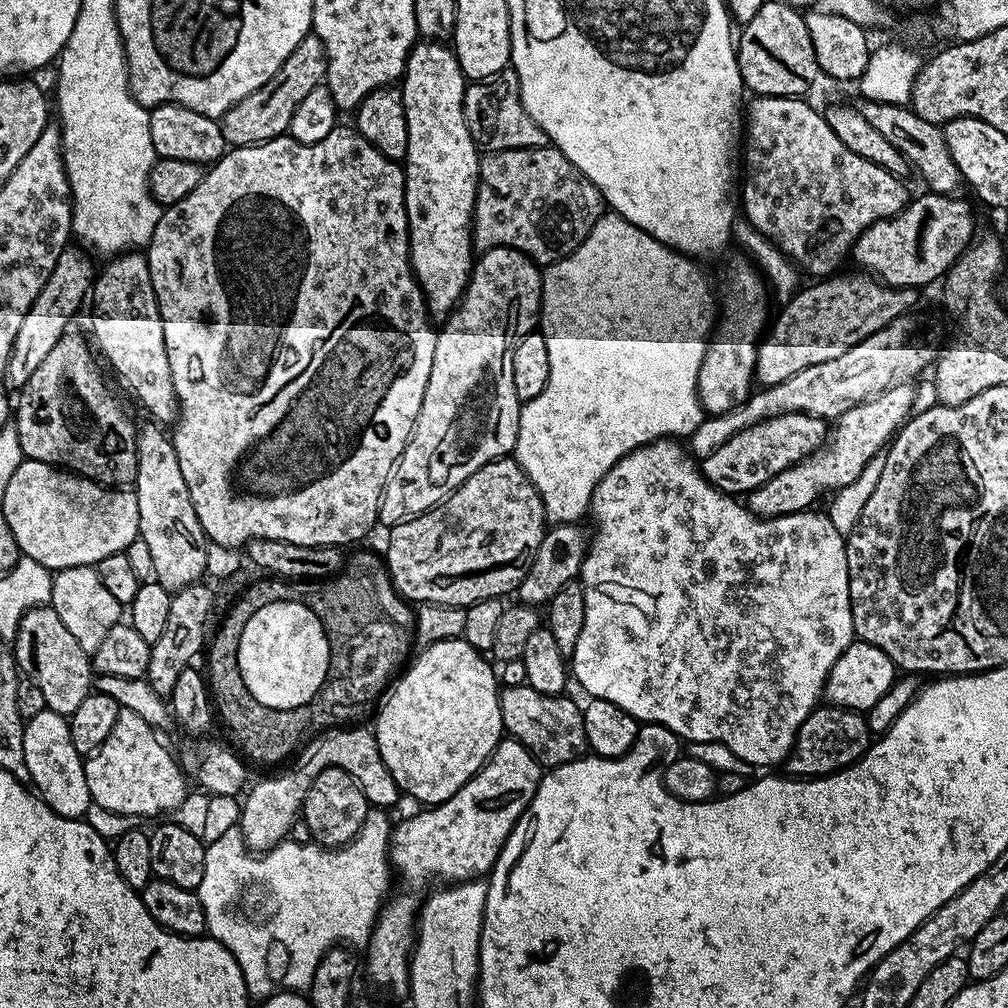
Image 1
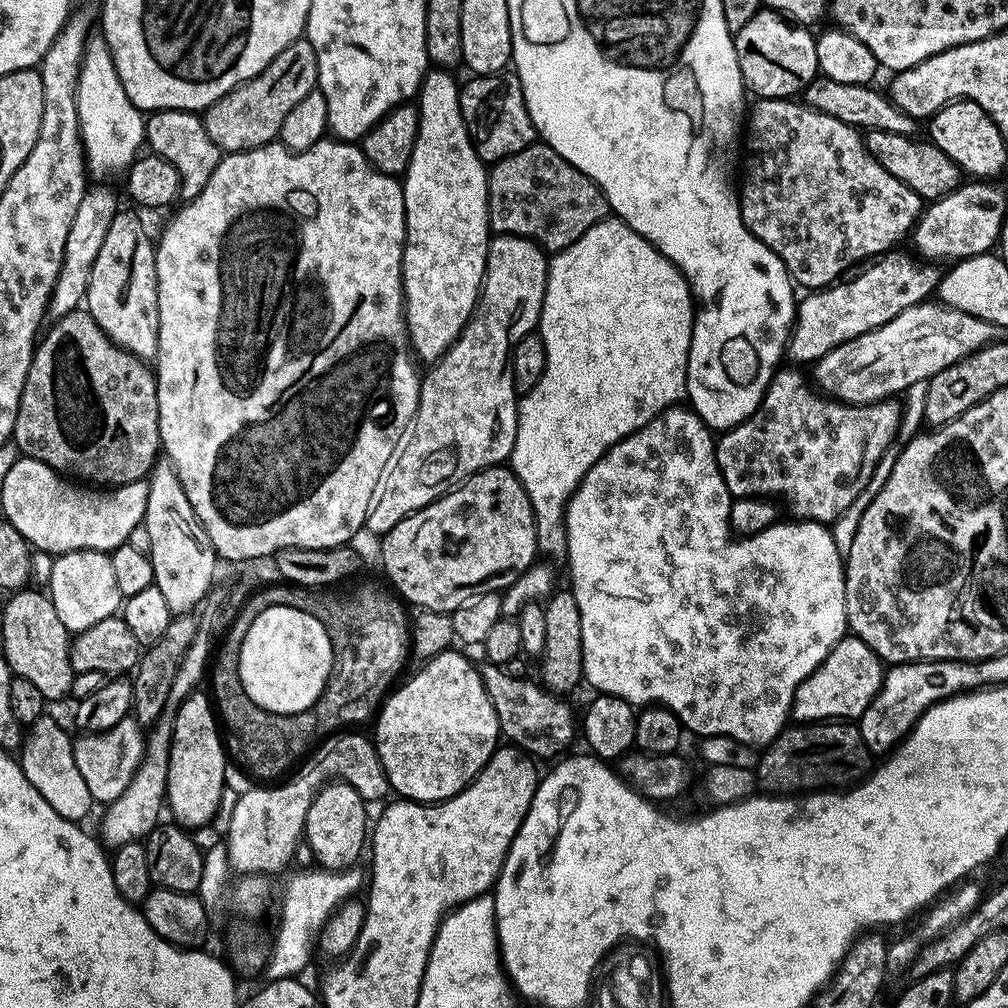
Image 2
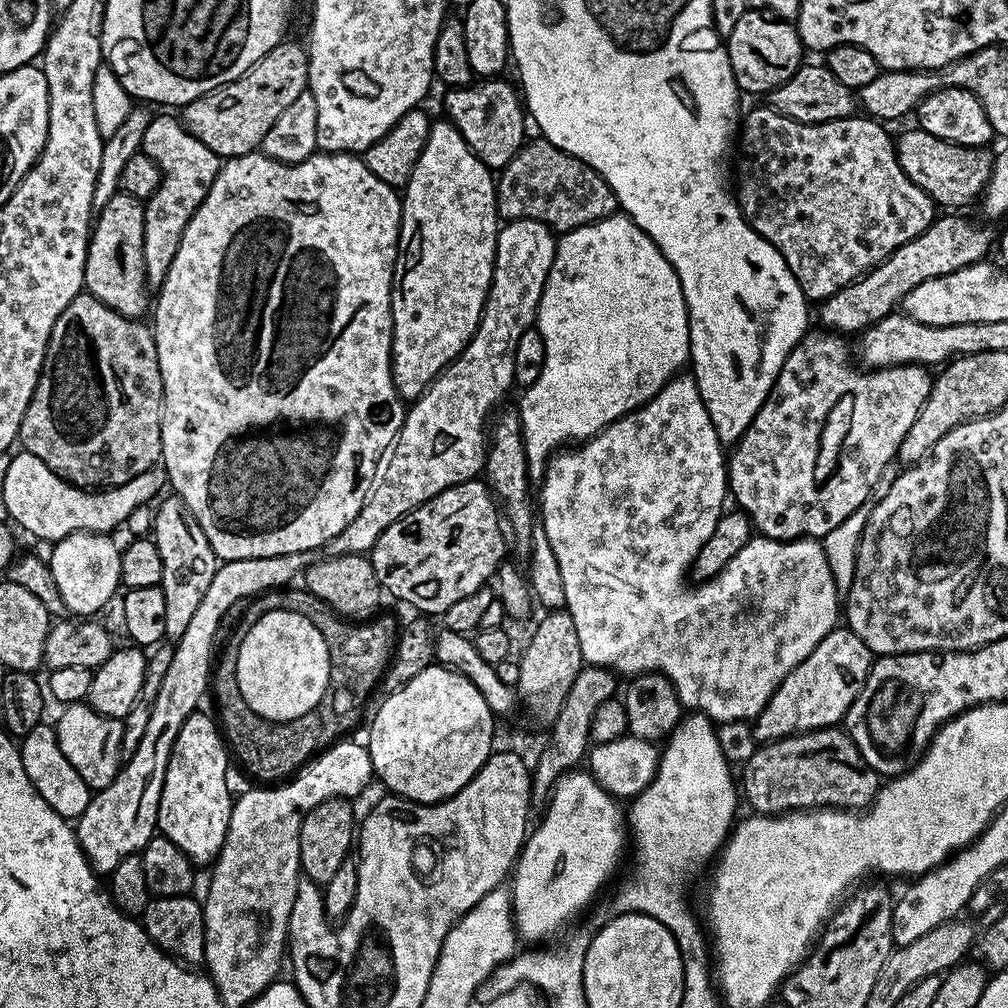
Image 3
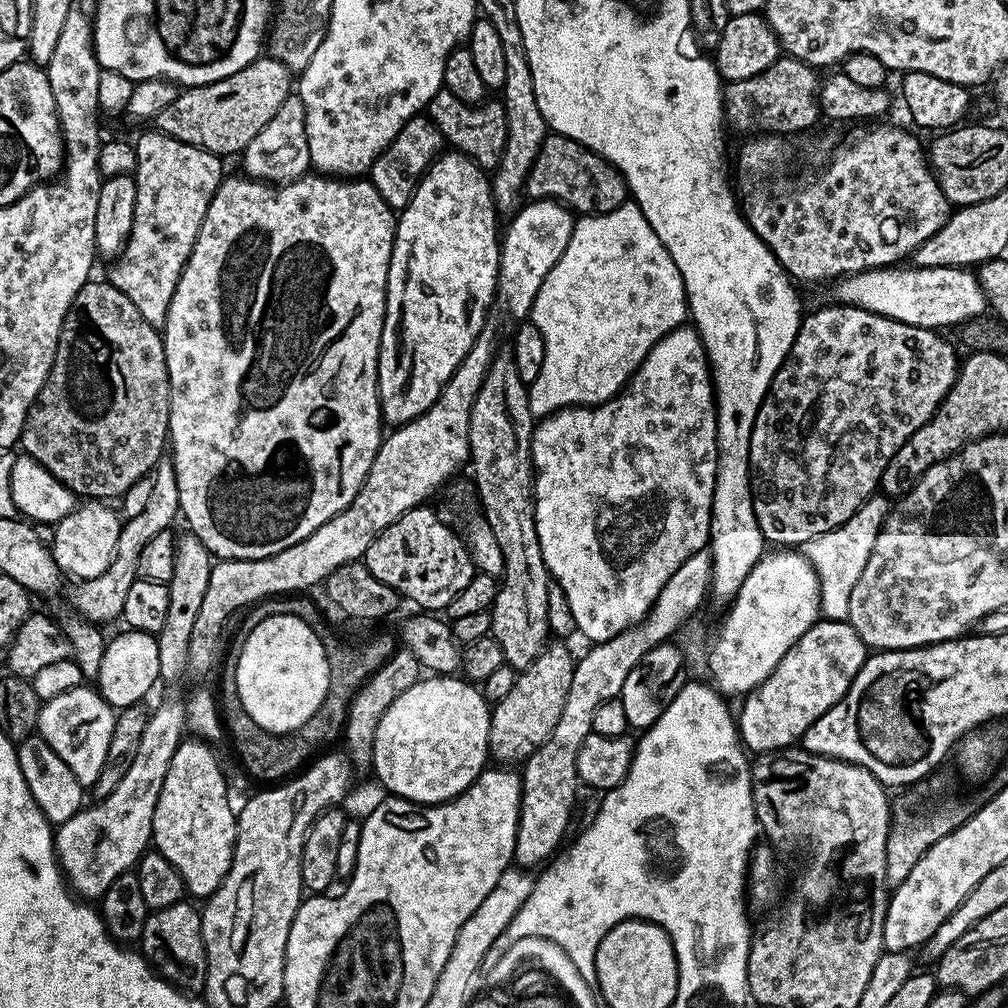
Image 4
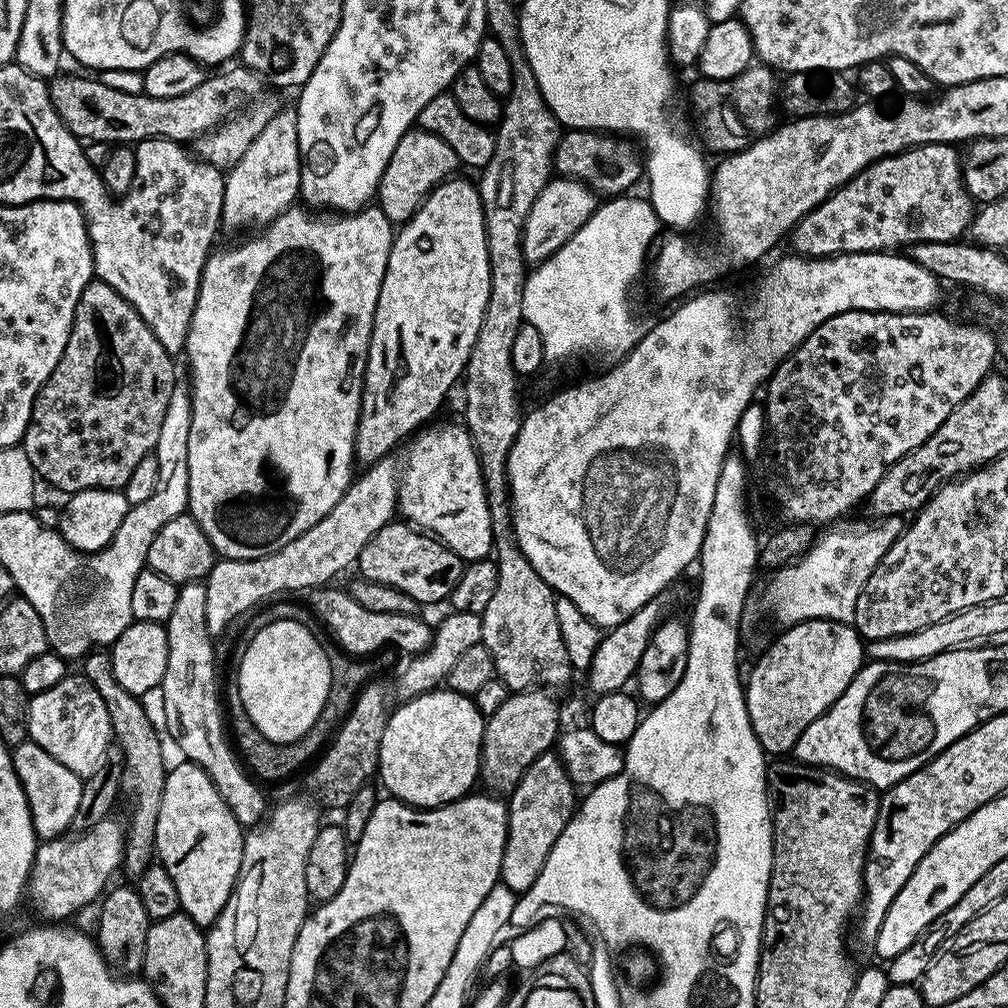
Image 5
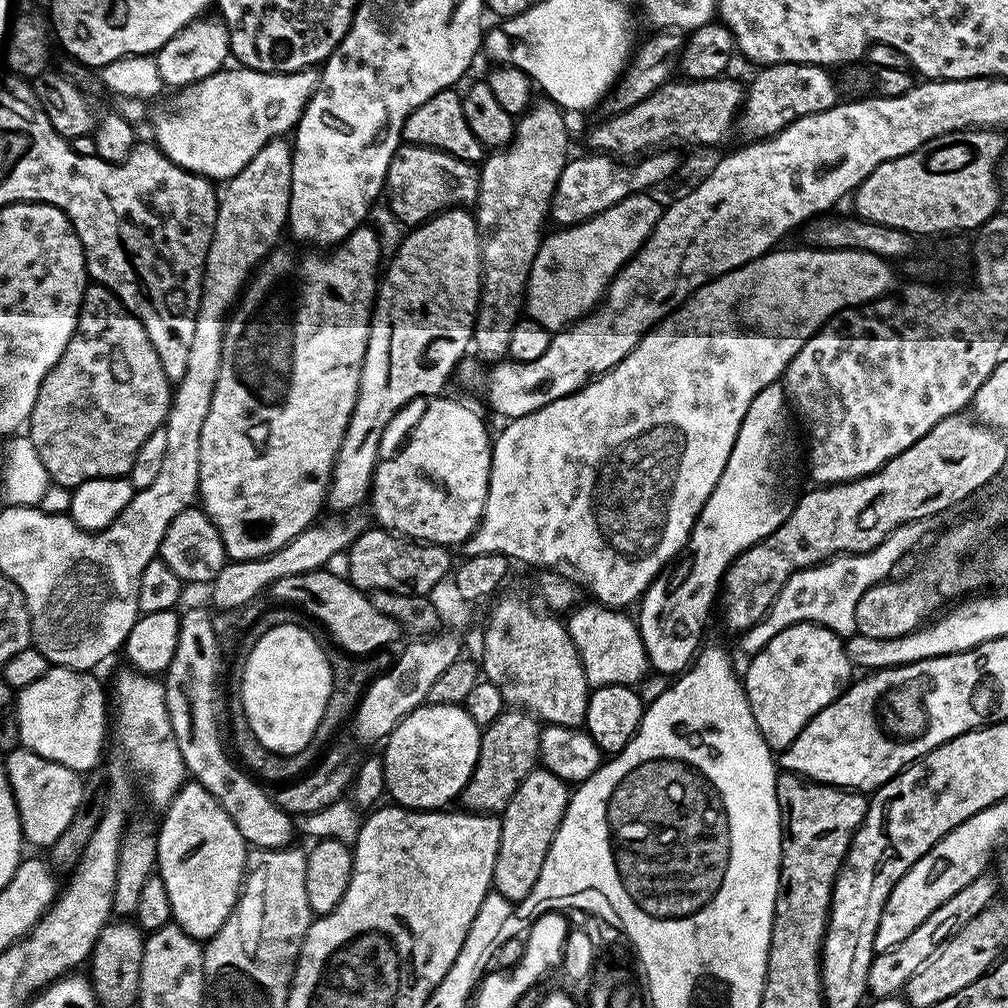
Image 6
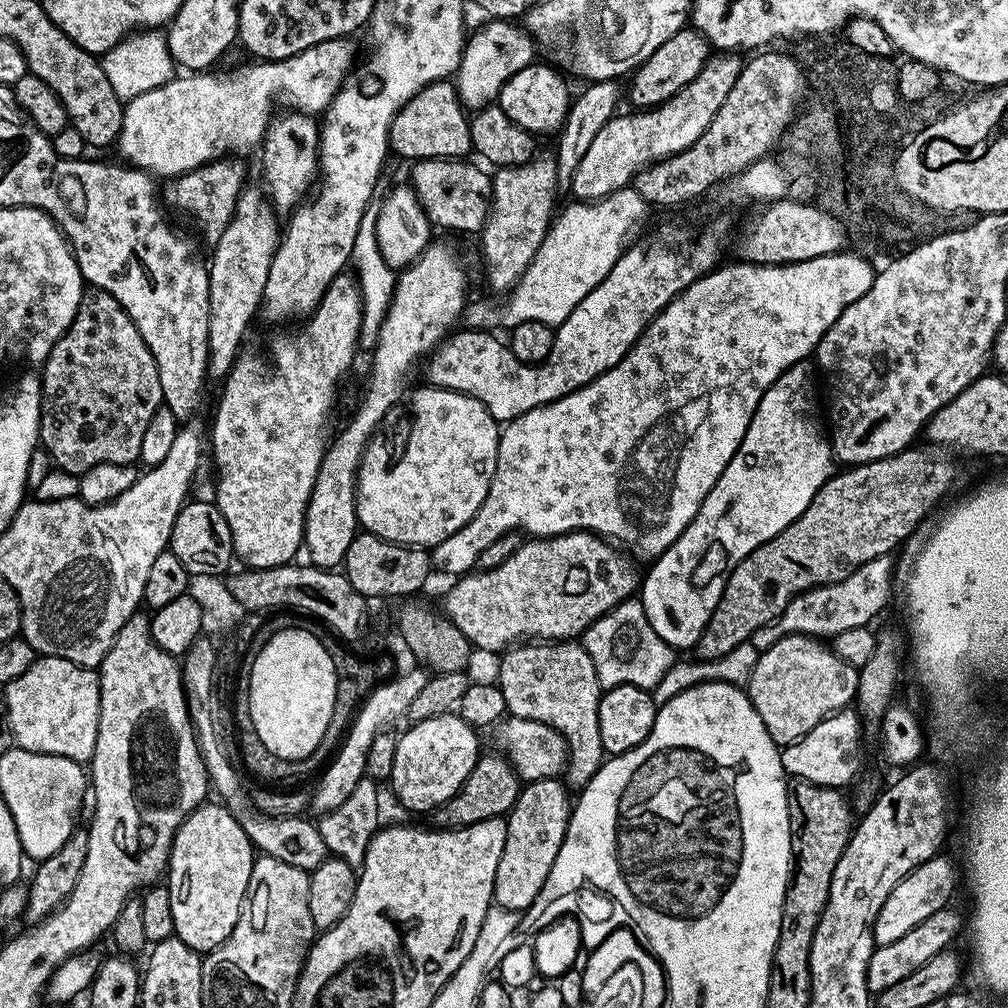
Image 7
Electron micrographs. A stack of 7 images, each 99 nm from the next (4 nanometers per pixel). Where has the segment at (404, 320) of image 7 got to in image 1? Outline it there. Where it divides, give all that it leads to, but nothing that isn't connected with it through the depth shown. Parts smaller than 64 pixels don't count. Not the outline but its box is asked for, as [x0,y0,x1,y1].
[402,42,480,317]

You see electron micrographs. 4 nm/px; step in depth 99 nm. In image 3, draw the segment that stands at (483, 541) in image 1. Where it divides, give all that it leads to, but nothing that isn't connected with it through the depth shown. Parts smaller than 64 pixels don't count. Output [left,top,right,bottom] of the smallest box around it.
[370,479,505,614]

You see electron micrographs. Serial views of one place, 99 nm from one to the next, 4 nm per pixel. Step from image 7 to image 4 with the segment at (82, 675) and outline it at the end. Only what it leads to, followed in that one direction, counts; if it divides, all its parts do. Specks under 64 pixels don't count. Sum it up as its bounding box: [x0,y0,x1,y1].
[36,686,116,786]

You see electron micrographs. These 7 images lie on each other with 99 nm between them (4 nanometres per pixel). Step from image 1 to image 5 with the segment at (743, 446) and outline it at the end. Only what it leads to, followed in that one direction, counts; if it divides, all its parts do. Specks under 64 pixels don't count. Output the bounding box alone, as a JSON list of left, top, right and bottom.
[762,310,998,526]

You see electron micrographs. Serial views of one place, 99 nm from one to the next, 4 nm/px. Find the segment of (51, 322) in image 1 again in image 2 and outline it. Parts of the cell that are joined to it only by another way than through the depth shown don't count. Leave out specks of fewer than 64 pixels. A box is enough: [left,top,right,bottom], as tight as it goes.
[48,187,118,318]

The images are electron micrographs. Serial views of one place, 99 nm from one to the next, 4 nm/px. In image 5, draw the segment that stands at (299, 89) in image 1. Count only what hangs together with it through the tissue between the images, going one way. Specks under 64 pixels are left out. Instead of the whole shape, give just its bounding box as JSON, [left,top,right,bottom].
[47,66,261,146]

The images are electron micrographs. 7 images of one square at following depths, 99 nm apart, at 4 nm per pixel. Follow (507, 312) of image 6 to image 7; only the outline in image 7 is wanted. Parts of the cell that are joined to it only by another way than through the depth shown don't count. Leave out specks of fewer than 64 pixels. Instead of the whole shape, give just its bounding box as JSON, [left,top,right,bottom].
[478,155,558,294]

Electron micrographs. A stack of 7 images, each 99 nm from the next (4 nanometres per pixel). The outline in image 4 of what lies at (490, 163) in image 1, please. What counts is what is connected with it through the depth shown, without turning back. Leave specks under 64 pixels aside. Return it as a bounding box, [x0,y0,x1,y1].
[526,134,629,216]

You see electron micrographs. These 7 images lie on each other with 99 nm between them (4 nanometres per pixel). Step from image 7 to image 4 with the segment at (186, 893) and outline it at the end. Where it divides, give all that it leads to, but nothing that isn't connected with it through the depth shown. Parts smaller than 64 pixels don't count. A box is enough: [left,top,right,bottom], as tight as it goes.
[152,738,237,898]

